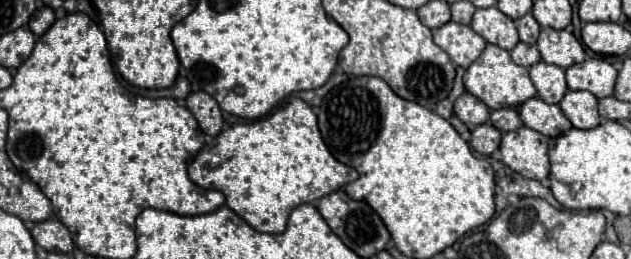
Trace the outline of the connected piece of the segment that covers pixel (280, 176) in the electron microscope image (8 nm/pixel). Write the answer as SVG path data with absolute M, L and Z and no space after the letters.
M291 97L266 118L222 130L192 160L188 176L204 190L222 192L226 196L226 206L254 230L280 234L296 206L318 202L326 194L344 188L358 178L358 172L330 154L318 132L312 108L304 100Z

